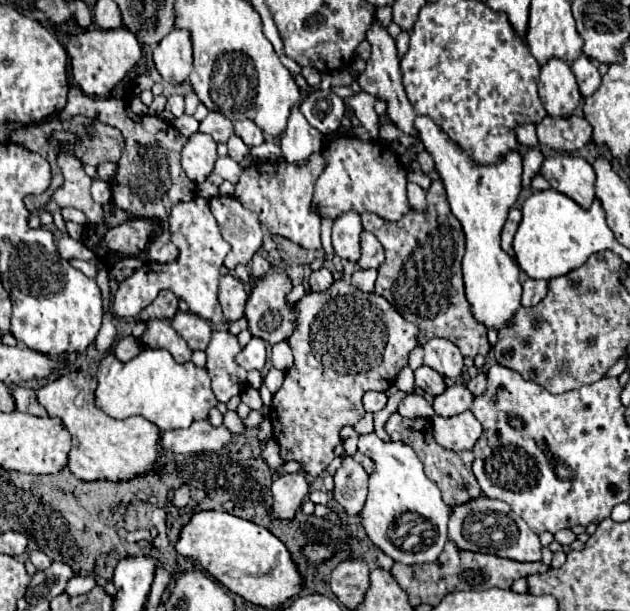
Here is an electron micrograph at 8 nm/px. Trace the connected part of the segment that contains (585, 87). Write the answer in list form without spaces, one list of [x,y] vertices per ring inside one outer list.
[[[579,56],[573,64],[571,64],[573,74],[577,76],[577,84],[579,84],[579,92],[583,96],[591,96],[599,84],[601,84],[601,74],[597,70],[597,66],[587,58],[587,56]]]

